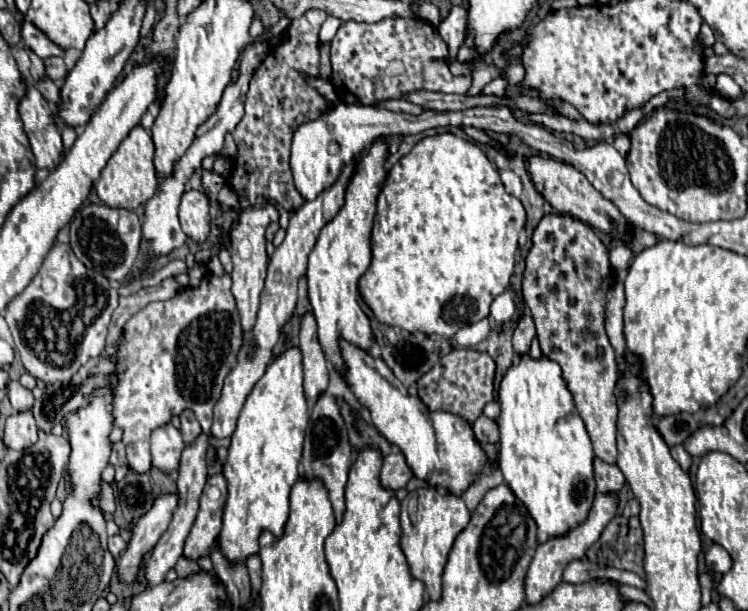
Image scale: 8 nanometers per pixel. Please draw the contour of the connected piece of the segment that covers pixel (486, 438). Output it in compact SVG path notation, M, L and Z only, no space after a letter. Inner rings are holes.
M480 416L472 426L480 444L496 444L500 440L500 430L498 430L496 420L488 416Z

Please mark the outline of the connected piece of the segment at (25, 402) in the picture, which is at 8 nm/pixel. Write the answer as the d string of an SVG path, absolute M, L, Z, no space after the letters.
M10 382L8 390L10 390L10 404L16 412L28 412L32 408L34 396L30 390L22 388L20 382Z

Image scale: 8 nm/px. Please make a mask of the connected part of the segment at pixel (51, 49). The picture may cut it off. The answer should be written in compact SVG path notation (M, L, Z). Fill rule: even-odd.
M24 22L24 26L22 26L22 40L24 40L24 42L28 44L28 48L30 48L34 54L38 54L40 58L64 56L64 50L62 50L58 44L50 42L50 38L48 38L44 32L40 32L32 22Z

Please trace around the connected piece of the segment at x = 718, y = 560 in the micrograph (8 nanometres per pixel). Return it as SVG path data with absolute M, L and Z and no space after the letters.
M712 544L708 550L706 550L706 566L710 572L718 572L718 574L724 574L730 570L732 566L732 560L728 556L728 552L724 548L720 548L718 544Z

